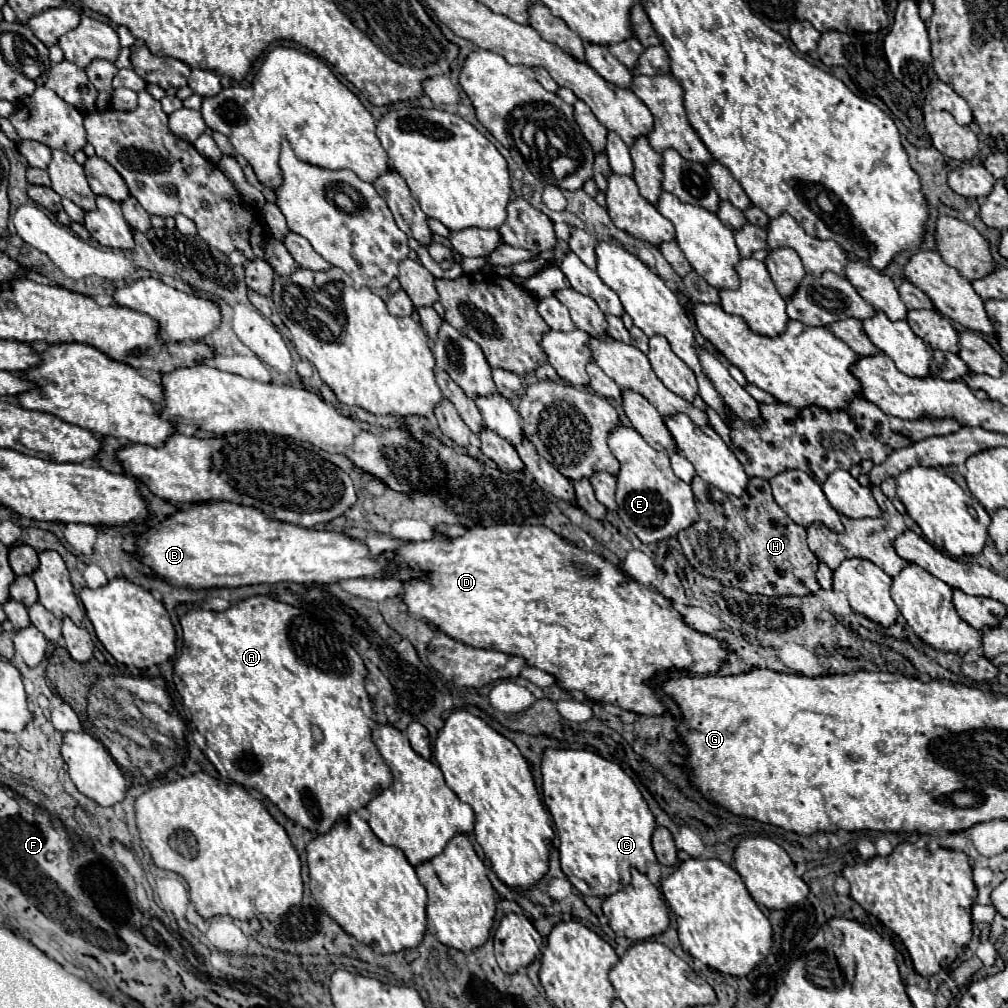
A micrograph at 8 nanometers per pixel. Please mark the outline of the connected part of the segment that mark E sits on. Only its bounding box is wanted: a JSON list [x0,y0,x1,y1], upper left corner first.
[609,425,699,545]

